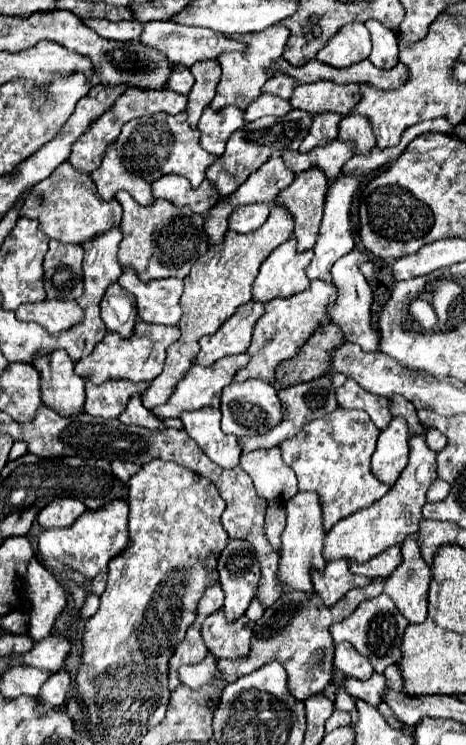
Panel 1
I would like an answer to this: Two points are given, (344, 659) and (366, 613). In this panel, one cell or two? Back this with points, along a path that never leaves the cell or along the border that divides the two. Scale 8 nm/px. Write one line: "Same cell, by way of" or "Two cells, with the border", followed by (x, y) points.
Two cells, with the border (336, 644), (350, 642), (357, 649), (357, 652), (360, 652), (365, 658), (369, 659), (369, 662), (373, 665), (374, 673)

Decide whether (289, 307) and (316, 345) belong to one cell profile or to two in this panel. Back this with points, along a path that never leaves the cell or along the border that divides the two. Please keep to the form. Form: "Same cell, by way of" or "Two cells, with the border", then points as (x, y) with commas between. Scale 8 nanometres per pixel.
Two cells, with the border (275, 385), (276, 367), (281, 362), (295, 356), (301, 349), (301, 346), (311, 337), (311, 334), (321, 324), (328, 322)

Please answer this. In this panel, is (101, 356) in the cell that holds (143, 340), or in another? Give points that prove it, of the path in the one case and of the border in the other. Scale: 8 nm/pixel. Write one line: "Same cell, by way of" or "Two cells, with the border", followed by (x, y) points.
Same cell, by way of (134, 353)

